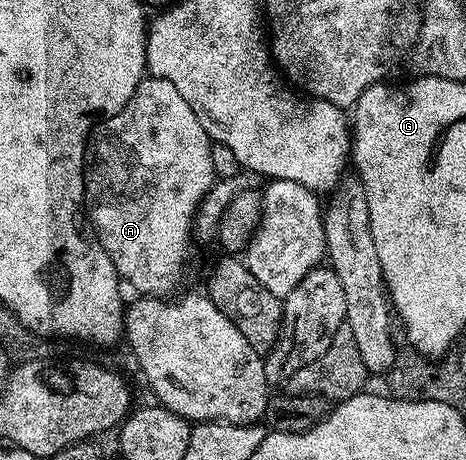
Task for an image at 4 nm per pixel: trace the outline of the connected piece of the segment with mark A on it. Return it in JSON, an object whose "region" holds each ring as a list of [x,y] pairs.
{"region":[[[151,75],[145,76],[144,80],[138,83],[134,95],[126,103],[126,107],[122,107],[122,111],[118,111],[118,115],[103,118],[93,128],[84,154],[84,208],[86,217],[96,240],[100,242],[106,255],[110,255],[117,273],[127,284],[129,281],[137,289],[135,291],[137,294],[164,297],[177,292],[176,284],[179,283],[180,276],[184,273],[184,260],[188,257],[188,240],[192,241],[194,237],[192,220],[197,213],[197,206],[218,180],[214,169],[214,160],[211,158],[212,145],[212,138],[208,136],[202,123],[198,123],[198,115],[194,115],[190,103],[186,103],[186,99],[182,99],[182,95],[178,95],[178,87],[174,87],[174,83],[170,83],[170,79]]]}

